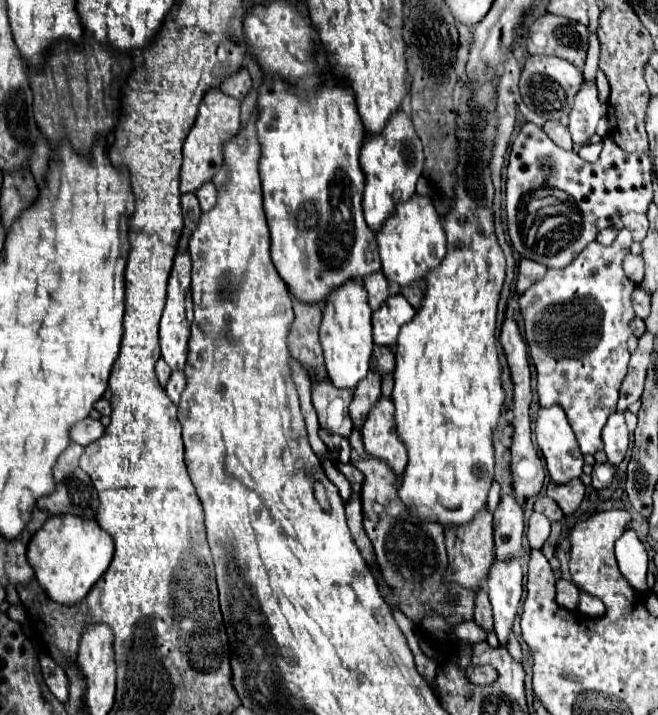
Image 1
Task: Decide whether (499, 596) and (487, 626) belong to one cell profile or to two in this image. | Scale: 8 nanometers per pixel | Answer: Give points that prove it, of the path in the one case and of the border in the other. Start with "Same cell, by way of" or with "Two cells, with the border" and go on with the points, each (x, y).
Two cells, with the border (486, 588), (493, 610), (494, 633)

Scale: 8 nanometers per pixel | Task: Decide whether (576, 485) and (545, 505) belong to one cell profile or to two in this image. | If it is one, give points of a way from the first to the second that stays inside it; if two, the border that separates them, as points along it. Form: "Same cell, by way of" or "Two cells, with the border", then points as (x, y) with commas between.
Two cells, with the border (547, 495), (552, 500), (554, 500), (554, 502), (562, 509), (562, 512), (565, 514), (566, 518)

